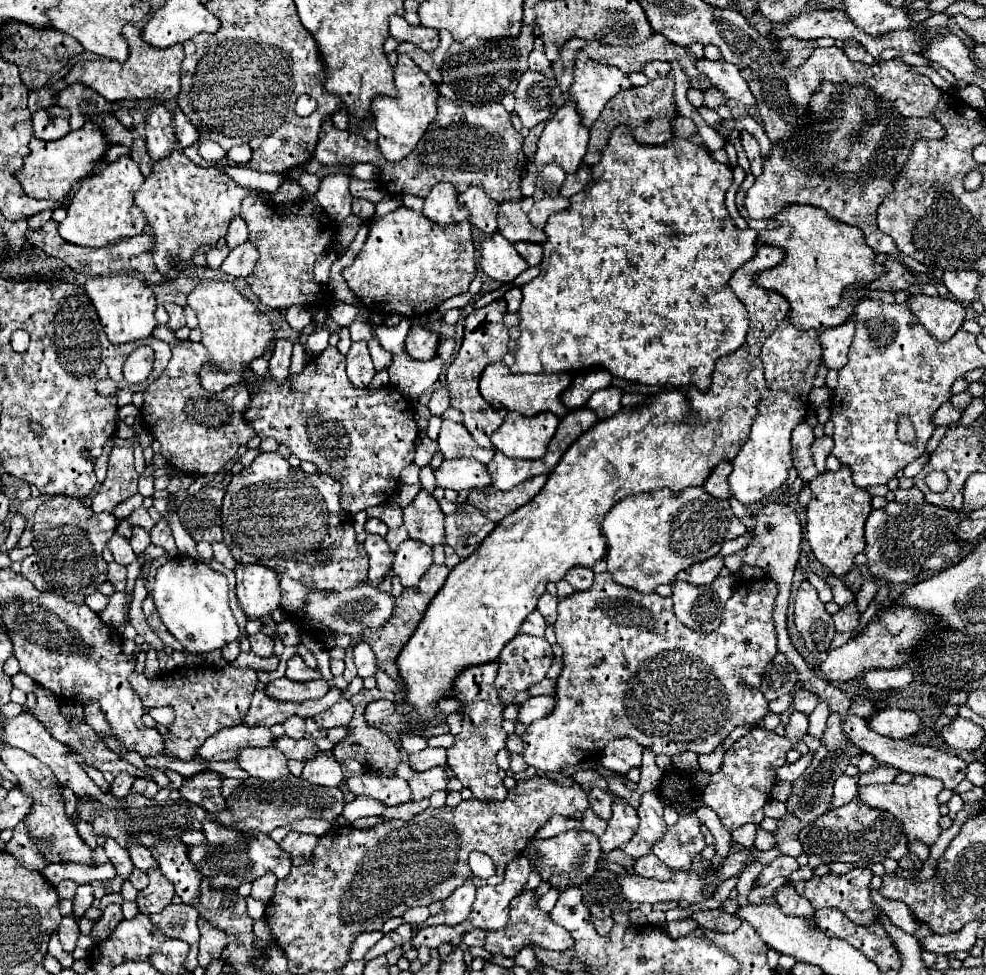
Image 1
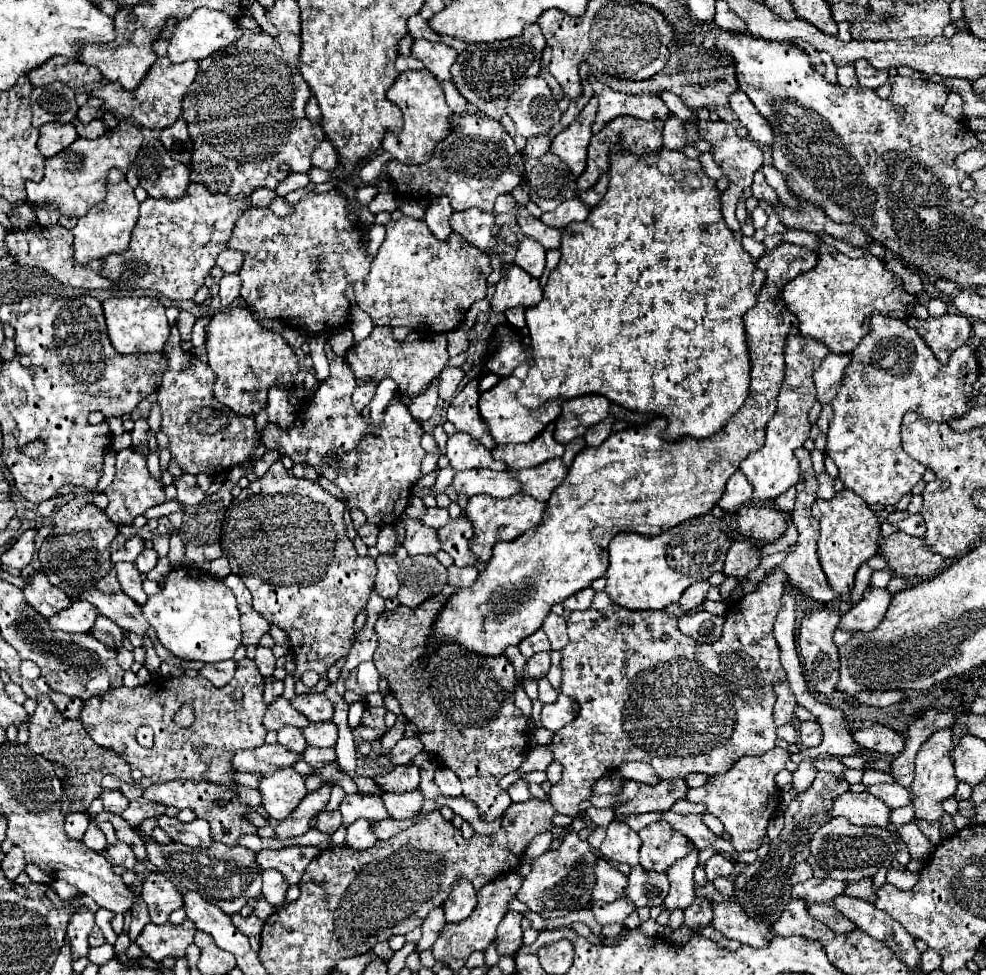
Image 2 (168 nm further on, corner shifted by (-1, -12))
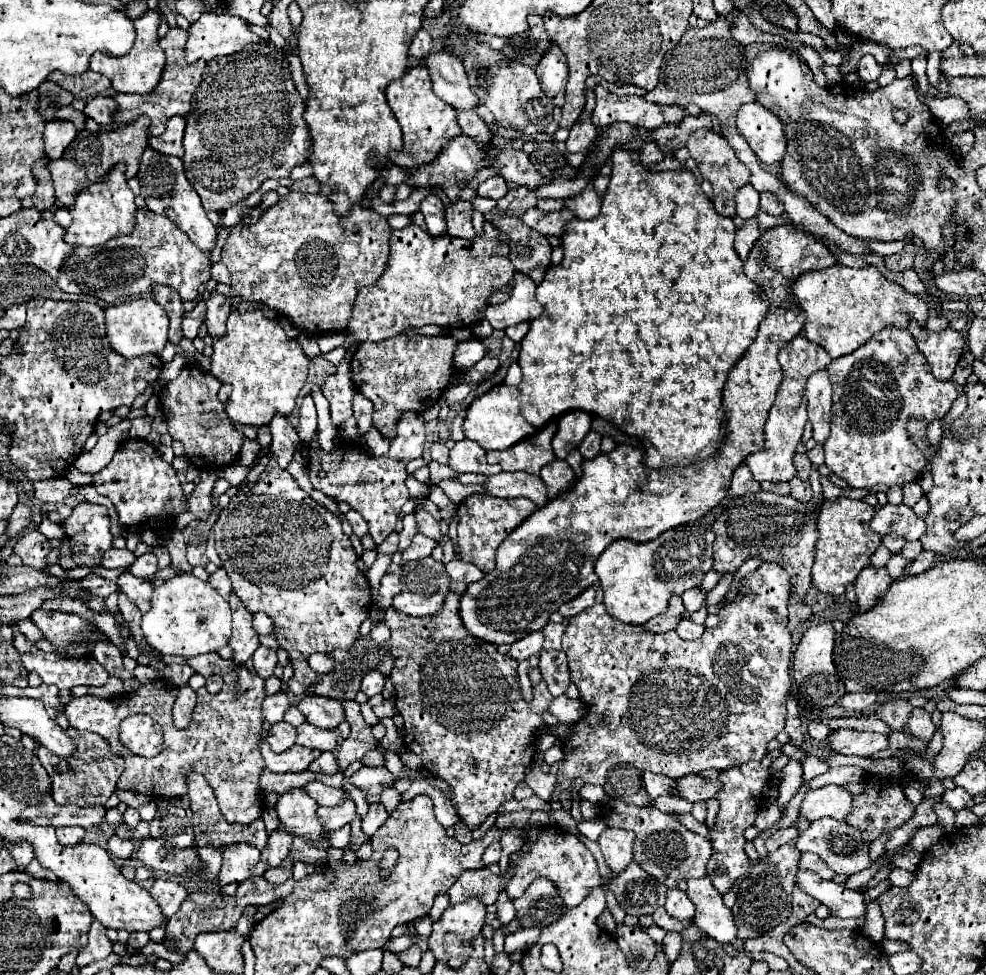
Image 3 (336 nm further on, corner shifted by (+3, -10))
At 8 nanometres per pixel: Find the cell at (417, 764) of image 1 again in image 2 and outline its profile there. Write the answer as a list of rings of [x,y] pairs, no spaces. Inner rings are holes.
[[[410,763],[410,765],[398,765],[392,771],[384,771],[374,781],[384,791],[412,791],[418,787],[420,775],[422,775],[422,769]]]

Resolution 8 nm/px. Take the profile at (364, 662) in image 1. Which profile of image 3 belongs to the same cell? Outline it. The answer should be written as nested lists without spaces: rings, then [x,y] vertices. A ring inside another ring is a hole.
[[[378,671],[366,673],[366,677],[362,679],[362,693],[368,695],[368,697],[372,697],[372,695],[376,695],[376,693],[382,693],[384,681],[386,681],[386,677],[380,675]]]

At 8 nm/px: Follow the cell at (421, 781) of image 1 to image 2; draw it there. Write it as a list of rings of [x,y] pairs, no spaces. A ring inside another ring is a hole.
[[[420,789],[406,793],[384,793],[382,801],[392,819],[414,819],[422,811],[424,793]]]

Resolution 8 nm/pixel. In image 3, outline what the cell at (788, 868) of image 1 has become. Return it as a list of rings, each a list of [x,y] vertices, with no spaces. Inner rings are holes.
[[[804,853],[800,857],[800,869],[810,869],[814,873],[818,873],[822,879],[832,879],[836,873],[830,871],[830,867],[826,867],[826,863],[822,863],[822,859],[814,853]]]

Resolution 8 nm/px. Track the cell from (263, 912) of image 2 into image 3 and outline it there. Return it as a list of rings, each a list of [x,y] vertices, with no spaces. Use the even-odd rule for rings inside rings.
[[[246,843],[234,847],[220,847],[222,867],[218,875],[220,887],[228,883],[242,883],[256,875],[264,875],[266,865],[262,863],[261,852]]]

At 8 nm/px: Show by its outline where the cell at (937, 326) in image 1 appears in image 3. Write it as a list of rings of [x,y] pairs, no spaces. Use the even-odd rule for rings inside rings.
[[[910,321],[908,331],[918,343],[918,349],[924,353],[930,371],[936,379],[948,381],[954,375],[954,369],[958,365],[958,359],[964,349],[964,337],[962,333],[948,327],[946,331],[932,333],[928,329],[922,329],[916,321]]]

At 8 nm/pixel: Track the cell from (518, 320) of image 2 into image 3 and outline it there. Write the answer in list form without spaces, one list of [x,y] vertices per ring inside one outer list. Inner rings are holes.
[[[522,323],[522,325],[514,325],[514,327],[510,327],[510,329],[506,329],[506,335],[514,341],[514,343],[520,343],[524,337],[526,337],[526,333],[528,333],[528,323]]]

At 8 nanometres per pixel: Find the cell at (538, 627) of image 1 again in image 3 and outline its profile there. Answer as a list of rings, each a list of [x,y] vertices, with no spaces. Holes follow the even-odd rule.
[[[540,631],[530,633],[524,639],[520,639],[520,641],[516,641],[516,643],[510,645],[510,657],[516,659],[516,661],[524,661],[530,655],[542,651],[542,643],[544,643],[544,635]]]

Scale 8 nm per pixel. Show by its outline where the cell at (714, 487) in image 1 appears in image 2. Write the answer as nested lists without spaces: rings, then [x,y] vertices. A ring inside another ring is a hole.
[[[736,471],[728,483],[726,483],[726,491],[722,495],[722,499],[718,501],[718,505],[724,511],[736,511],[742,505],[752,501],[752,485],[748,483],[748,479],[744,477],[742,471]]]

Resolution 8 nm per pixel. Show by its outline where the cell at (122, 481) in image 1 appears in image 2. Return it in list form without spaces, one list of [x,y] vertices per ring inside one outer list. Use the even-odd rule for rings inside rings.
[[[122,449],[116,455],[116,477],[114,481],[106,487],[104,495],[108,497],[108,507],[106,507],[106,517],[110,517],[112,523],[116,525],[130,525],[134,517],[142,515],[148,507],[154,507],[158,503],[164,503],[164,485],[160,481],[154,481],[148,473],[146,467],[146,457],[142,453],[136,453],[134,449]]]

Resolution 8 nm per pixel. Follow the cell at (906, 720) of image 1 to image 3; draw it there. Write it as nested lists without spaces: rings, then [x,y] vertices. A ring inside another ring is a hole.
[[[836,729],[828,737],[828,747],[840,755],[868,757],[882,749],[888,749],[888,737],[880,733],[866,733],[854,729]]]

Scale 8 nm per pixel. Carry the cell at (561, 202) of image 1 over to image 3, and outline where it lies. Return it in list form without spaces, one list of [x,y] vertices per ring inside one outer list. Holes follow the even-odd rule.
[[[588,183],[576,197],[568,197],[564,201],[564,207],[574,211],[574,215],[580,219],[594,219],[600,213],[600,205],[602,197],[594,191],[592,183]]]

